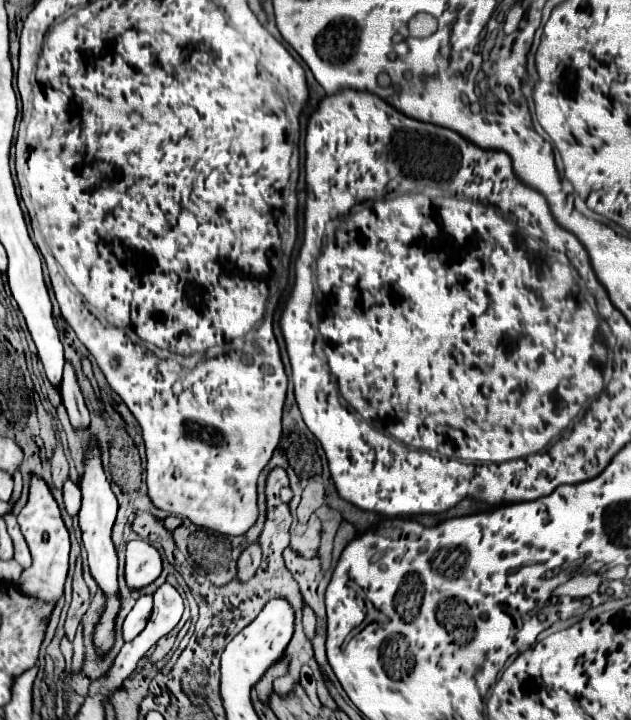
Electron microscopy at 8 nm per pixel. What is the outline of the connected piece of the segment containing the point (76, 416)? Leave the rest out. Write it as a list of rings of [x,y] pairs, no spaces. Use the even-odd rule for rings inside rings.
[[[64,365],[62,403],[68,411],[74,431],[86,431],[86,427],[90,427],[90,417],[88,417],[88,409],[84,405],[84,397],[80,393],[80,387],[76,383],[76,375],[74,375],[72,365]]]

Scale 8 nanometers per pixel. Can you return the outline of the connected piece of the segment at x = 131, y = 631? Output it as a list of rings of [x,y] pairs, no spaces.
[[[142,595],[122,625],[124,641],[132,641],[146,627],[150,611],[152,611],[152,595]]]

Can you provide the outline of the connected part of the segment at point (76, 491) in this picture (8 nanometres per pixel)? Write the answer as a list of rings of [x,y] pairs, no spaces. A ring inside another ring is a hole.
[[[70,477],[64,481],[64,505],[66,511],[74,517],[80,509],[80,487],[76,481],[72,481]]]

